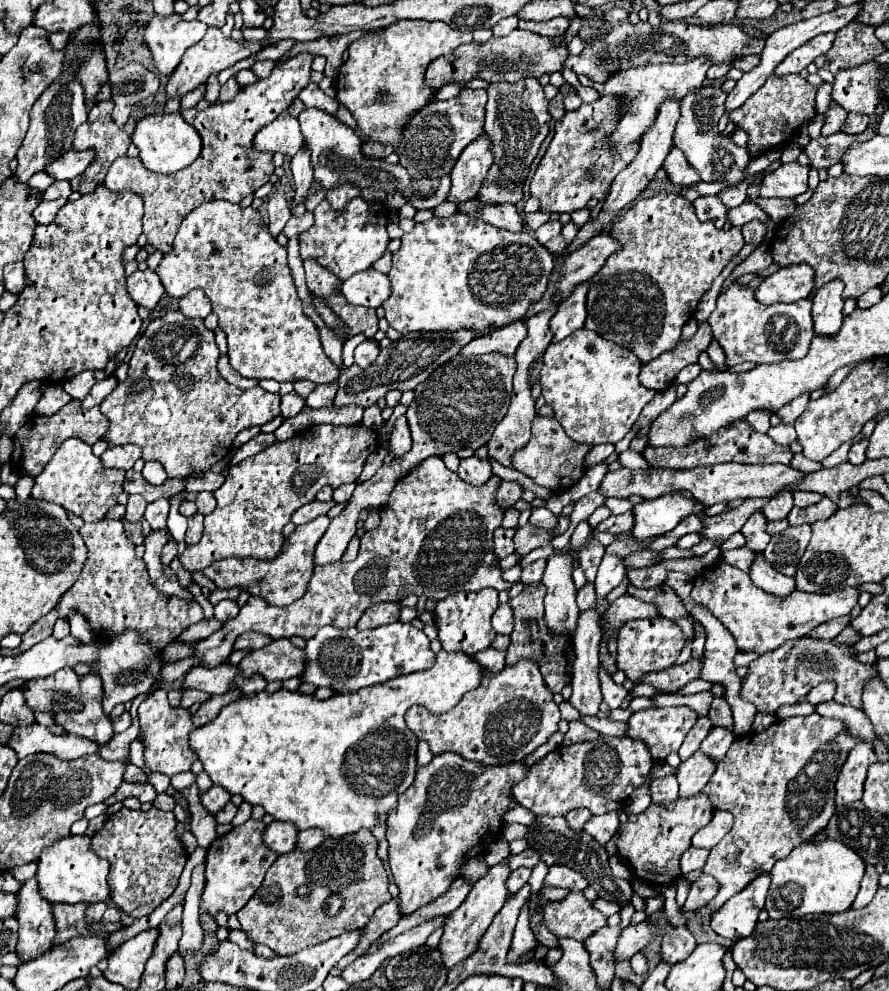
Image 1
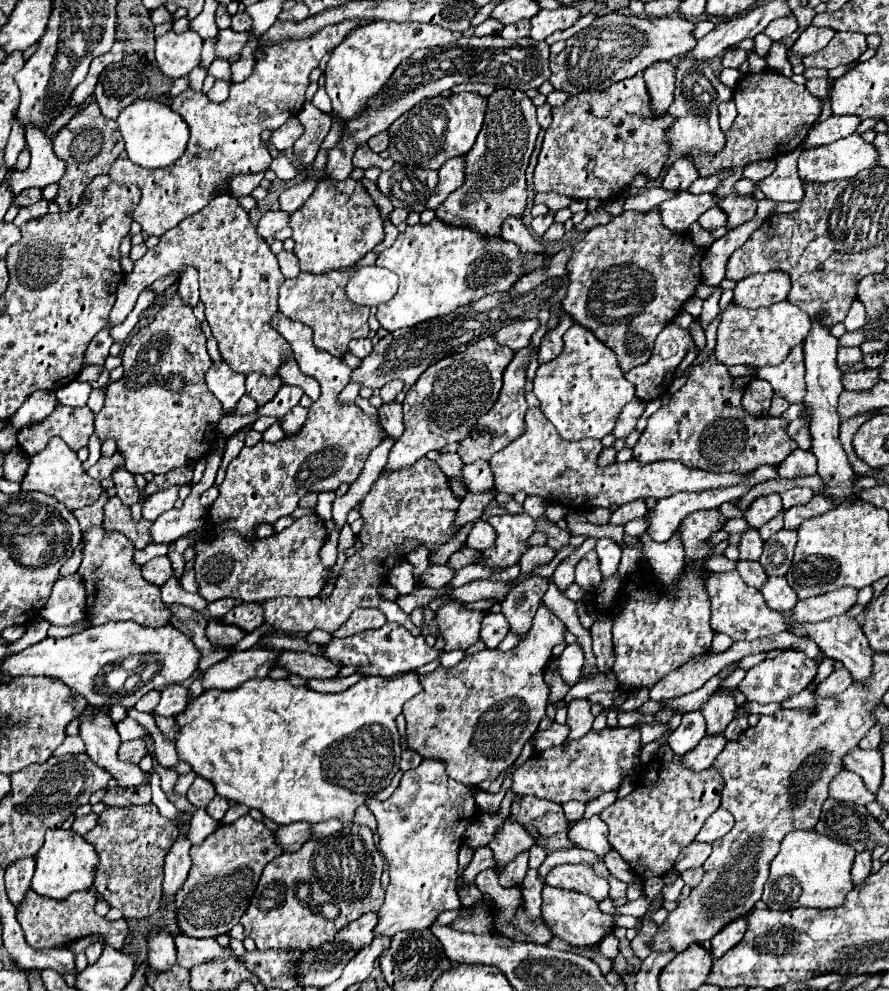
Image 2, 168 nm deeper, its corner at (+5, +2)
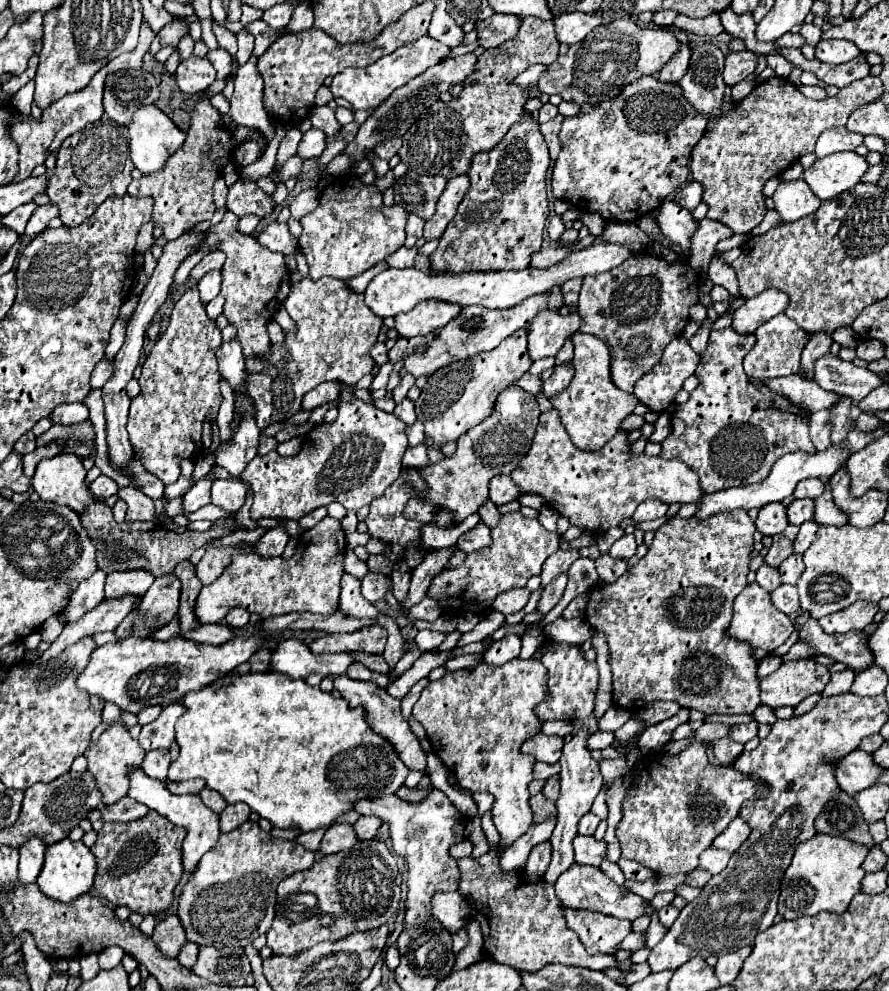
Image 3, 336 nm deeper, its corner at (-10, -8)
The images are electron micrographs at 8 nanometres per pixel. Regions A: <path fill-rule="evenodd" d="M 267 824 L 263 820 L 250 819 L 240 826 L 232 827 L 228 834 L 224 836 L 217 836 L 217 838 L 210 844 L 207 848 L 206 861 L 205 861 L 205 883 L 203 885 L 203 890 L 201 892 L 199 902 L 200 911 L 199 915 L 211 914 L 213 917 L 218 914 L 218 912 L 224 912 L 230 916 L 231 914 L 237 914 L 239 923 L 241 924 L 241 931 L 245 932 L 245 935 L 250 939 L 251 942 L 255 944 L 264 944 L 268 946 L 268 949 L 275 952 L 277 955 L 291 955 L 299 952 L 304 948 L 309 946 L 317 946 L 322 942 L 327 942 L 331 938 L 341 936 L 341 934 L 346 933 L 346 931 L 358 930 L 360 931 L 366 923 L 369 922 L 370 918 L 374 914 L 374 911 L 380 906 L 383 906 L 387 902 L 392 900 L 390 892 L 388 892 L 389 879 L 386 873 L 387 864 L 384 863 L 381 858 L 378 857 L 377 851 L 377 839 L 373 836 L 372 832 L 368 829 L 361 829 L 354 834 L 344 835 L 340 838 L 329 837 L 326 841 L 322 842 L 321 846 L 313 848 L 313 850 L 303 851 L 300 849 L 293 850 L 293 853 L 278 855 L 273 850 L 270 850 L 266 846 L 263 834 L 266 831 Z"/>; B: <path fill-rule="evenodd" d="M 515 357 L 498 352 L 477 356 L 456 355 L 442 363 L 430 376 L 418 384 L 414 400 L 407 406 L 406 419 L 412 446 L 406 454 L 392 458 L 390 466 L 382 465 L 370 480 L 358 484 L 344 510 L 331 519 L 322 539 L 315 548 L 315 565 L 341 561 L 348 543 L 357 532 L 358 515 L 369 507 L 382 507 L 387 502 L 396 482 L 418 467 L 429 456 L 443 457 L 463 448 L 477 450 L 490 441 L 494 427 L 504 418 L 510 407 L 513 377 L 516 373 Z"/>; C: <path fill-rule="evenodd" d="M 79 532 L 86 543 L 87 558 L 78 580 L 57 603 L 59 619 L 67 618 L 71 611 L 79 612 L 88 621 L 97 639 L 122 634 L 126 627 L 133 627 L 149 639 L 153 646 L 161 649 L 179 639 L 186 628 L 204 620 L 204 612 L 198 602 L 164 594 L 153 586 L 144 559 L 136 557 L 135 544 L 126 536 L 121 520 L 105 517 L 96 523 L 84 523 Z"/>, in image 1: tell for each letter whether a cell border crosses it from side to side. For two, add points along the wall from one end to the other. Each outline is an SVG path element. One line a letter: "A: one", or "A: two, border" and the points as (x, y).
A: two, border (279, 855), (267, 868), (257, 890), (237, 914)
B: one
C: one

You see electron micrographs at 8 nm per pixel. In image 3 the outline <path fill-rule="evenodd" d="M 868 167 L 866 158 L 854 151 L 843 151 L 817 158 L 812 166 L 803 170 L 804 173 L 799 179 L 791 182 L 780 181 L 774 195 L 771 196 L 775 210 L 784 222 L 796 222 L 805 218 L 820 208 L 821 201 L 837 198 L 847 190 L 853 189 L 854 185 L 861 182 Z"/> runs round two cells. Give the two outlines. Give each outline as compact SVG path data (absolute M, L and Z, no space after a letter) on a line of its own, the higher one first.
M843 151L817 158L802 178L820 201L837 198L859 184L869 163L854 151Z
M802 177L791 182L780 181L771 199L784 222L796 222L821 206L820 199L813 194Z

